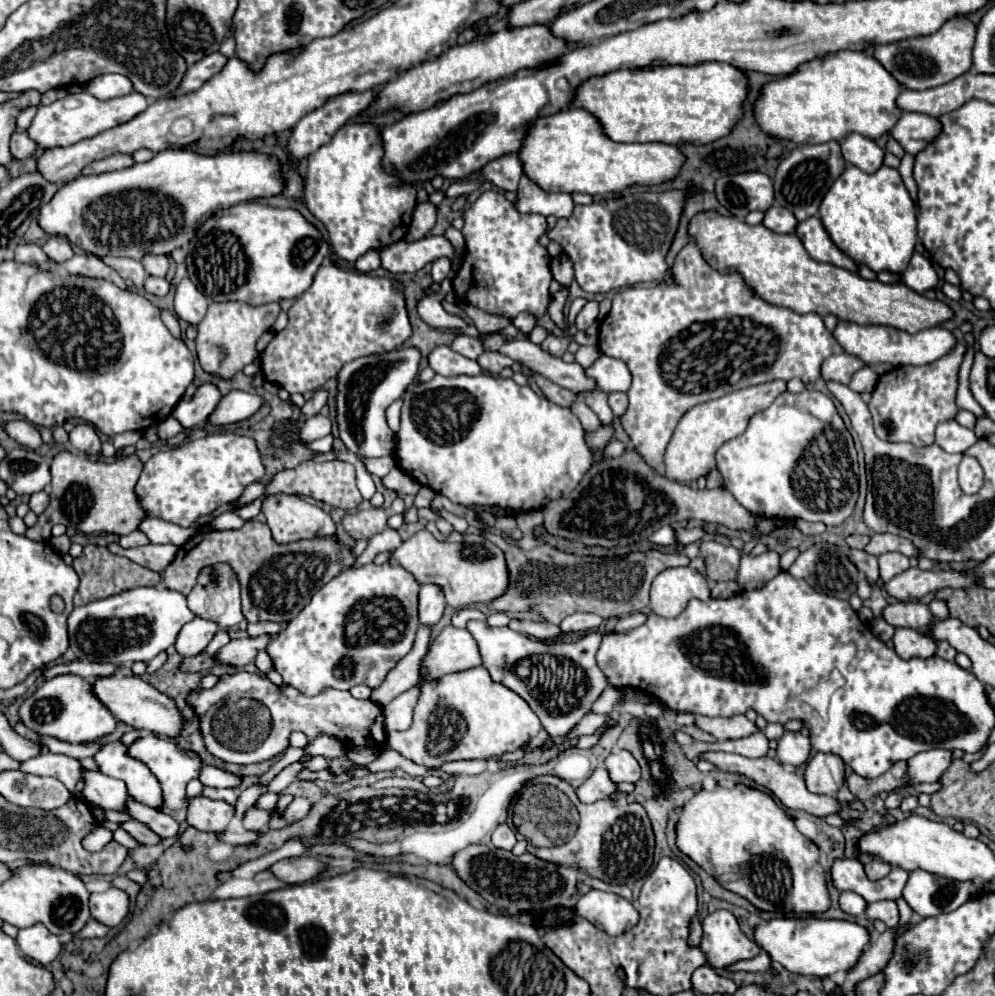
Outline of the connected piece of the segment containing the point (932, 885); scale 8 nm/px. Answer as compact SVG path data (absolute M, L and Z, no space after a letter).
M914 869L908 877L908 883L902 891L906 903L920 917L934 917L938 913L950 913L974 899L978 889L974 883L952 881L946 877L938 877L934 873Z

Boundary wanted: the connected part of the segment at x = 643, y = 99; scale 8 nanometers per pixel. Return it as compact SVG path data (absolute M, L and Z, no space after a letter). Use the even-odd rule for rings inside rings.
M700 63L694 67L666 65L666 67L644 67L644 69L620 69L612 75L588 79L580 85L580 91L572 107L584 107L598 117L610 139L620 143L670 143L670 145L706 145L732 133L736 123L744 117L742 105L748 97L748 77L744 71L728 63Z

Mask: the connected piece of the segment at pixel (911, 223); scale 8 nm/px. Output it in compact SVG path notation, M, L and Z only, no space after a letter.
M846 165L844 173L836 179L836 183L830 187L828 195L824 195L824 199L822 199L820 219L822 219L822 225L828 231L830 239L834 241L834 245L840 251L844 251L850 259L854 259L856 263L866 265L876 273L880 273L880 271L904 273L906 271L910 257L914 253L914 245L916 245L916 207L896 169L884 165L876 173L868 175L854 165Z

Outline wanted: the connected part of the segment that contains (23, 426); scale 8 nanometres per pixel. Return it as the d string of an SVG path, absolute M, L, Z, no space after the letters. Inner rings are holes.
M8 421L4 425L4 431L8 437L12 437L16 443L30 447L30 449L38 449L42 445L40 433L36 431L36 427L30 421Z

